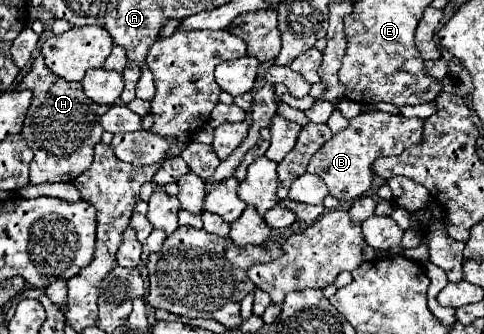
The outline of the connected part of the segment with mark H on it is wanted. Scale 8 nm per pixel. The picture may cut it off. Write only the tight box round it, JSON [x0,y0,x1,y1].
[17,53,107,183]

